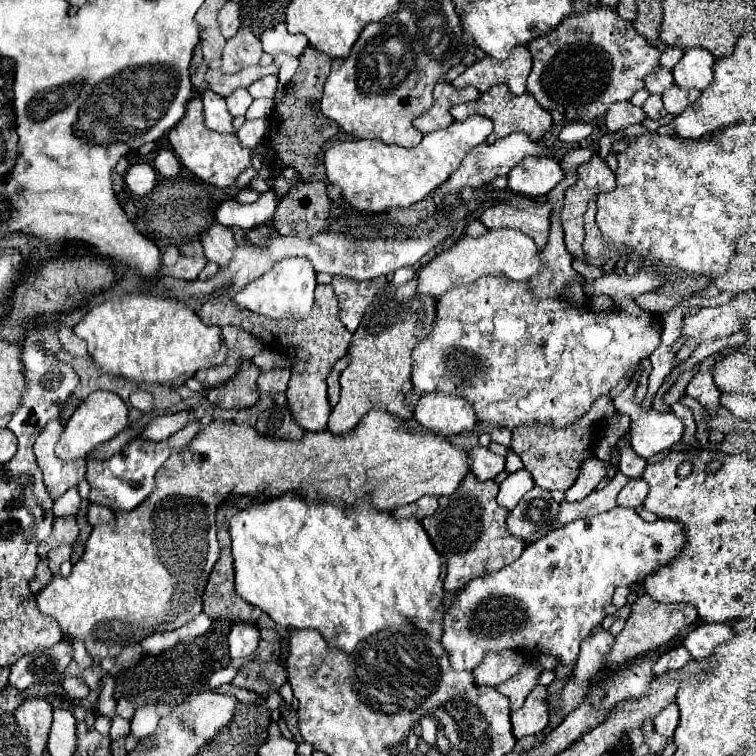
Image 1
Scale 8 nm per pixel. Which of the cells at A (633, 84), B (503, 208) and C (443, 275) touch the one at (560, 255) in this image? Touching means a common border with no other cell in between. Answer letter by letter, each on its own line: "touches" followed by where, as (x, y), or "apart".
A: apart
B: touches (549, 224)
C: touches (540, 262)

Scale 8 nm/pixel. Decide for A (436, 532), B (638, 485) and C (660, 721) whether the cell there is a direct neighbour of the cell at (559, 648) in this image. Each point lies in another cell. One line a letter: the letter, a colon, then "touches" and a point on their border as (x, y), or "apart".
A: touches (492, 571)
B: touches (625, 507)
C: apart

